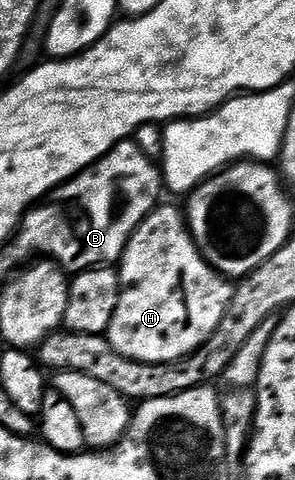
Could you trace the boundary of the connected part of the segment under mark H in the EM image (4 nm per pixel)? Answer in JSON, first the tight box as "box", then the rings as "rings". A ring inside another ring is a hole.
{"box":[106,205,233,363],"rings":[[[157,205],[153,211],[138,225],[138,229],[130,237],[130,241],[126,245],[123,255],[118,260],[118,270],[120,272],[120,296],[118,297],[118,305],[114,309],[114,317],[110,321],[106,337],[110,341],[110,345],[114,345],[114,349],[118,353],[122,353],[122,357],[130,357],[139,363],[173,363],[182,357],[186,357],[190,353],[194,353],[201,347],[210,337],[210,333],[214,333],[214,329],[218,329],[218,321],[222,321],[222,313],[226,313],[226,305],[230,305],[230,297],[232,296],[233,284],[229,282],[220,272],[214,270],[212,266],[204,260],[204,255],[196,247],[196,243],[192,240],[192,232],[188,230],[188,221],[183,210],[180,211],[176,207],[164,207],[165,205]]]}

